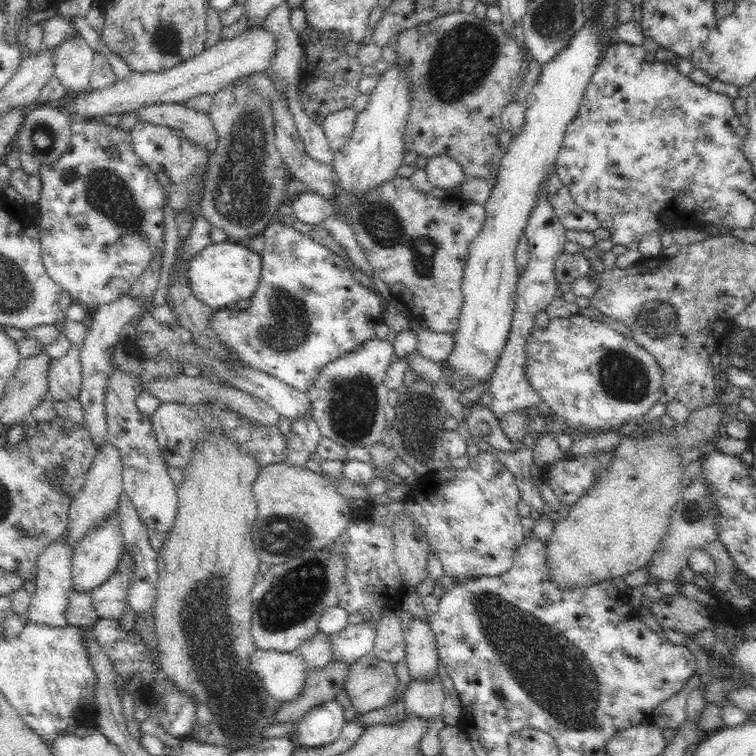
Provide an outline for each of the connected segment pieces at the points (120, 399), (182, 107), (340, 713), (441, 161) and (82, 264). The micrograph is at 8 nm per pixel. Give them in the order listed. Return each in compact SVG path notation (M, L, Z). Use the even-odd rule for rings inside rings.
M132 344L126 345L130 352L137 358L141 360L141 366L143 369L143 378L138 381L134 377L128 377L126 373L120 371L113 371L112 377L110 378L107 390L106 390L106 409L107 409L107 422L108 422L108 440L118 447L120 455L122 455L122 463L124 463L124 473L123 473L123 494L130 499L133 509L136 510L139 519L141 520L141 525L148 530L148 536L150 530L155 530L164 539L168 536L168 532L172 532L174 524L176 524L176 510L177 510L177 486L173 484L170 479L167 466L164 464L162 457L159 455L158 445L156 439L154 438L154 433L152 432L152 422L150 418L144 416L138 412L136 409L136 397L141 393L144 393L144 384L150 384L152 378L156 376L164 376L165 378L170 378L170 376L178 376L182 373L178 367L176 367L176 362L164 361L161 359L157 362L148 362L142 359L142 354L138 354Z
M158 103L133 110L138 121L180 128L191 142L206 148L211 156L218 142L208 112L189 108L185 103Z
M335 698L325 700L304 713L297 721L299 728L298 747L319 747L335 741L347 722L344 706Z
M447 155L428 157L424 170L434 188L450 189L466 180L459 163Z
M96 118L71 124L68 149L54 164L41 165L42 189L38 200L42 261L52 280L87 308L104 306L126 296L140 274L148 270L164 247L164 209L160 183L134 154L129 132L118 131Z

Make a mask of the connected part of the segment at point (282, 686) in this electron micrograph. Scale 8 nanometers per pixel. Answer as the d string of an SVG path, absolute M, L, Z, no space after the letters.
M257 648L250 661L266 691L279 703L294 702L300 698L306 684L306 670L309 668L297 651Z

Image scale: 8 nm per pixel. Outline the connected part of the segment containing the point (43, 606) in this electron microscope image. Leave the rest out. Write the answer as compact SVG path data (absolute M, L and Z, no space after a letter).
M68 530L49 544L37 560L37 576L35 592L31 595L31 602L26 615L33 622L40 622L50 627L65 628L68 626L66 610L72 588L72 554L73 546L68 541Z

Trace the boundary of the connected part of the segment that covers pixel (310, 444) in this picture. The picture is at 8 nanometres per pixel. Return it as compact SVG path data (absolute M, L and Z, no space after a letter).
M304 414L292 421L288 436L288 464L303 467L308 458L316 455L316 444L320 440L320 430L313 414Z

